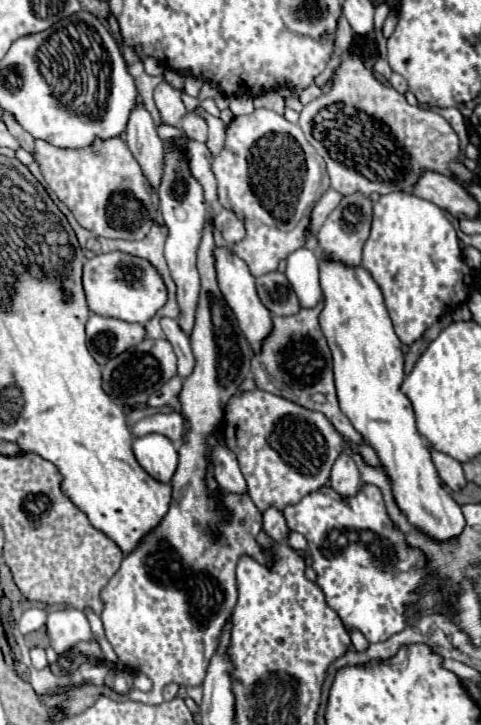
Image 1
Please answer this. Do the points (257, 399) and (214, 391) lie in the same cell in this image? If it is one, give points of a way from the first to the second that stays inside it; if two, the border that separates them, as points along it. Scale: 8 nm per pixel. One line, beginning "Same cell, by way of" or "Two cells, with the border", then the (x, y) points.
Two cells, with the border (221, 426), (224, 409), (227, 406), (227, 403), (230, 401), (230, 398), (236, 395)

